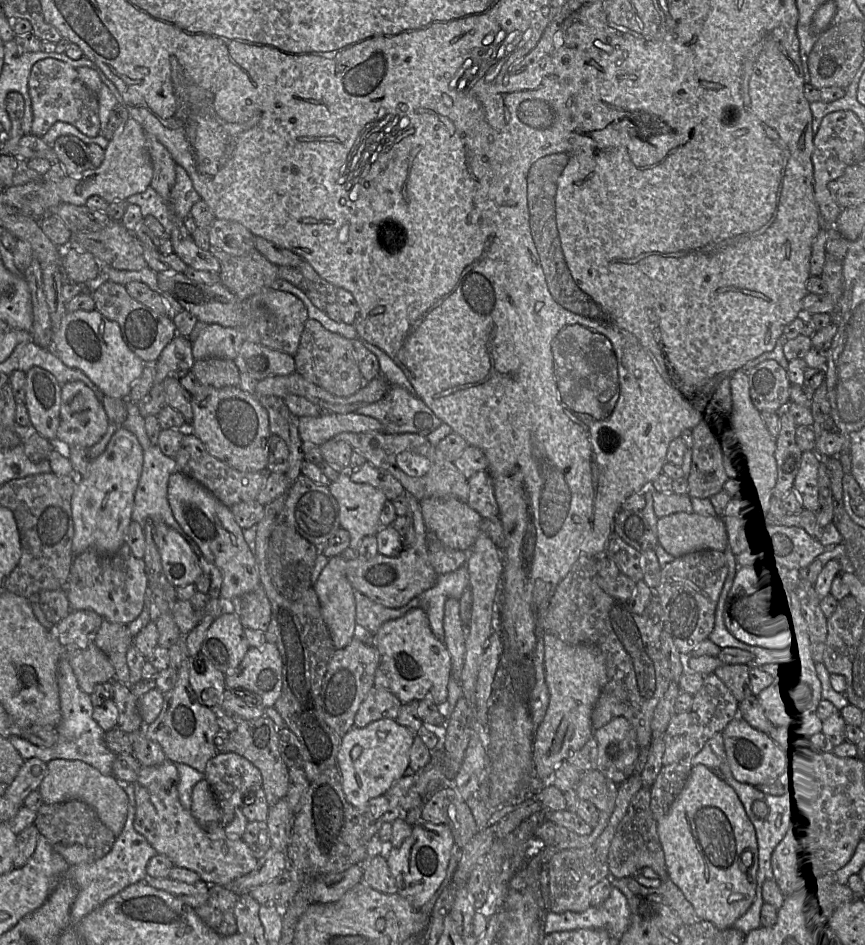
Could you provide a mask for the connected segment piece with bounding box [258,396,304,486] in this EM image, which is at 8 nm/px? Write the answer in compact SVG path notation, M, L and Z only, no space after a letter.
M258 396L261 405L267 410L269 428L272 434L281 437L289 449L289 469L286 473L290 486L302 475L304 443L300 438L299 417L294 415L284 400L277 396Z

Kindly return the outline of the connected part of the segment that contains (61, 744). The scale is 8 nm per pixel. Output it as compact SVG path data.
M65 654L58 664L57 683L62 715L61 721L55 727L58 732L57 742L49 748L42 748L16 735L10 736L8 740L24 760L38 758L45 763L54 759L78 760L96 768L104 776L111 776L112 766L117 755L106 747L105 731L93 718L94 706L90 695L79 687L77 678Z

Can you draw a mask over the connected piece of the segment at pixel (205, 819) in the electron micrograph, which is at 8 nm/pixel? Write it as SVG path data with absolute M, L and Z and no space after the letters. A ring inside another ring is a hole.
M205 779L199 781L193 787L190 812L204 829L220 824L222 811Z

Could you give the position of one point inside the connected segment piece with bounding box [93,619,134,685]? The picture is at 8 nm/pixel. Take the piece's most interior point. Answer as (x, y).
(114, 639)

